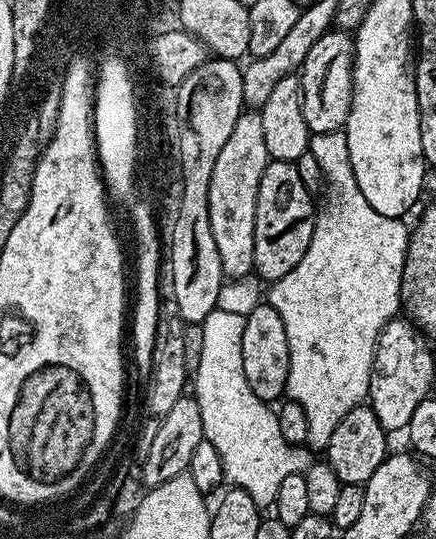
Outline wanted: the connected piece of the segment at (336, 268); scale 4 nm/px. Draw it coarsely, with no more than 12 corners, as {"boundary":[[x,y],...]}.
{"boundary":[[344,131],[310,140],[328,193],[271,281],[307,447],[367,401],[402,308],[410,228],[366,202]]}

